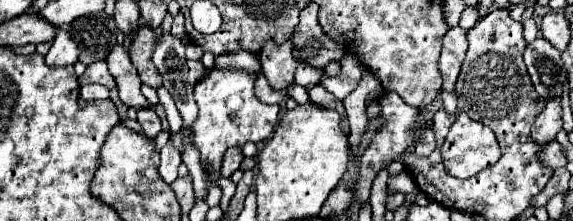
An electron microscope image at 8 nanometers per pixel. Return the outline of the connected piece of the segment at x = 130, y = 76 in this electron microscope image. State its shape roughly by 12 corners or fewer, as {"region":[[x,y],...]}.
{"region":[[121,45],[107,55],[119,99],[127,107],[151,107],[141,79]]}

